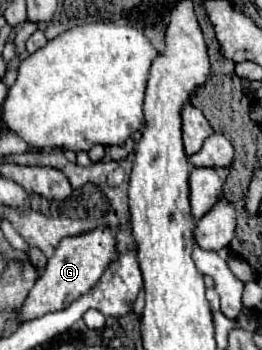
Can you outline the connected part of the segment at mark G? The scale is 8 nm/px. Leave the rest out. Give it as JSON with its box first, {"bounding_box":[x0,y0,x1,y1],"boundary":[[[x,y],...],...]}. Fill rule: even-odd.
{"bounding_box":[20,226,116,322],"boundary":[[[98,226],[82,236],[68,236],[60,242],[54,256],[48,260],[46,270],[42,272],[40,280],[30,290],[28,298],[20,308],[20,322],[44,316],[48,312],[58,312],[70,306],[76,298],[88,292],[102,276],[102,272],[110,266],[112,256],[116,252],[116,234],[110,226]]]}

